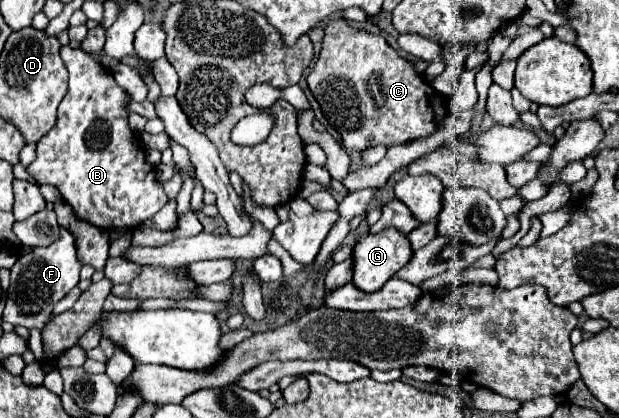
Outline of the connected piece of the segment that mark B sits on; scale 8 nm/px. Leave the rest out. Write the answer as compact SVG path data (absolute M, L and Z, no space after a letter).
M62 46L60 56L70 74L68 94L58 106L56 126L38 142L38 156L28 166L28 172L38 180L38 184L52 184L60 190L62 198L74 208L80 220L86 220L103 229L134 228L144 220L152 218L164 204L166 194L156 180L156 170L144 158L144 150L136 144L136 134L128 126L128 110L124 108L130 102L130 94L116 84L112 70L98 64L90 54L80 48Z

